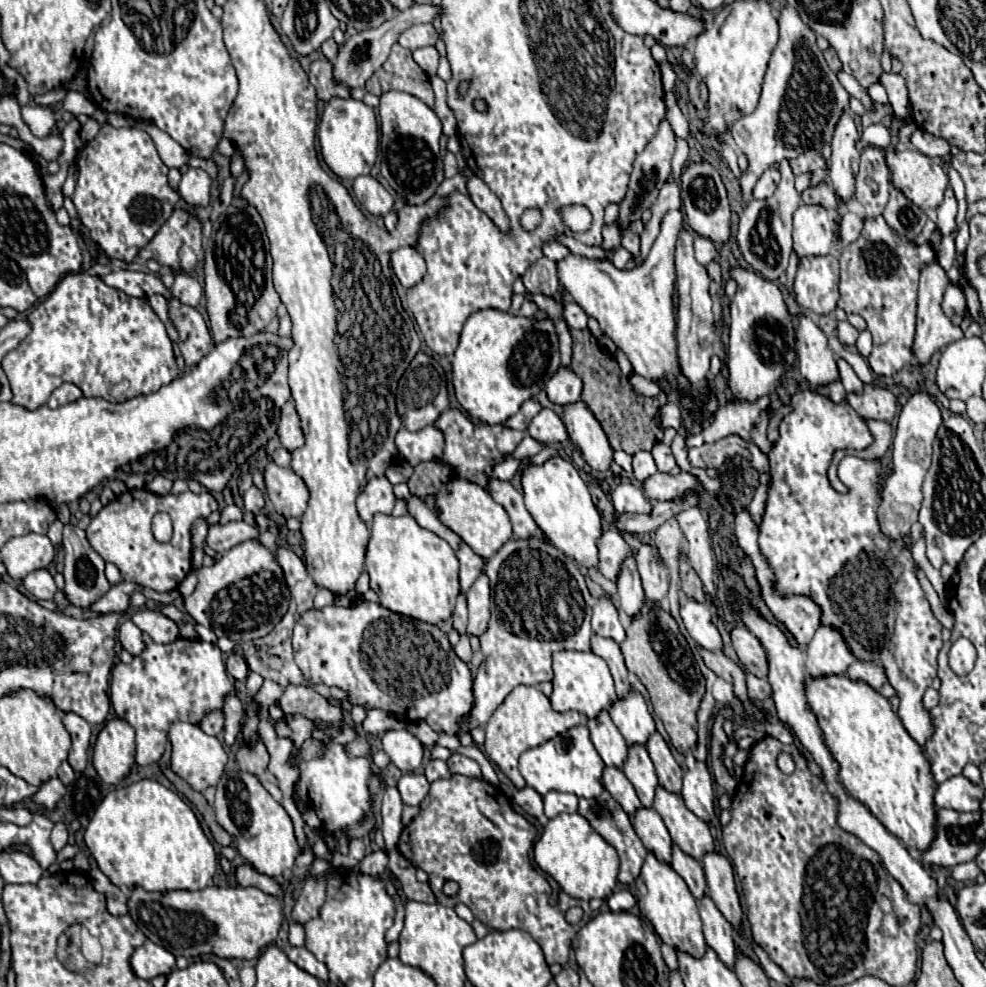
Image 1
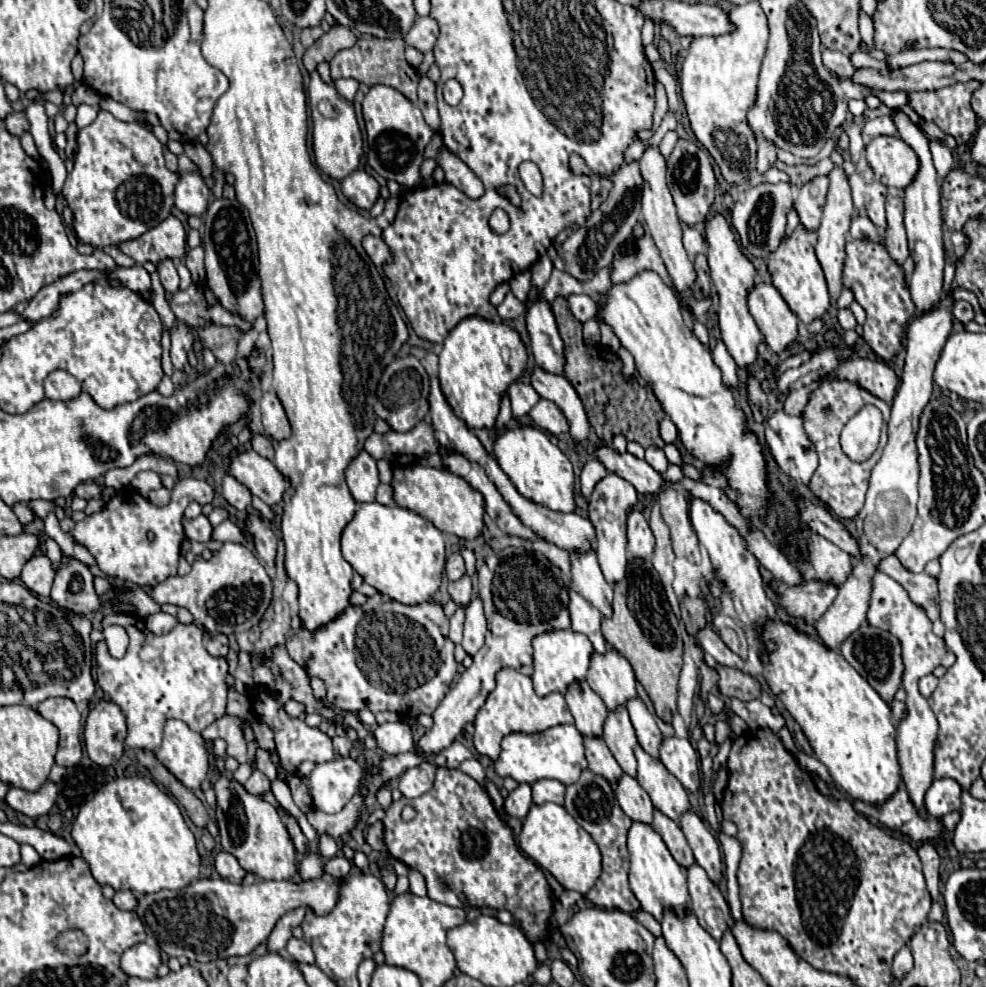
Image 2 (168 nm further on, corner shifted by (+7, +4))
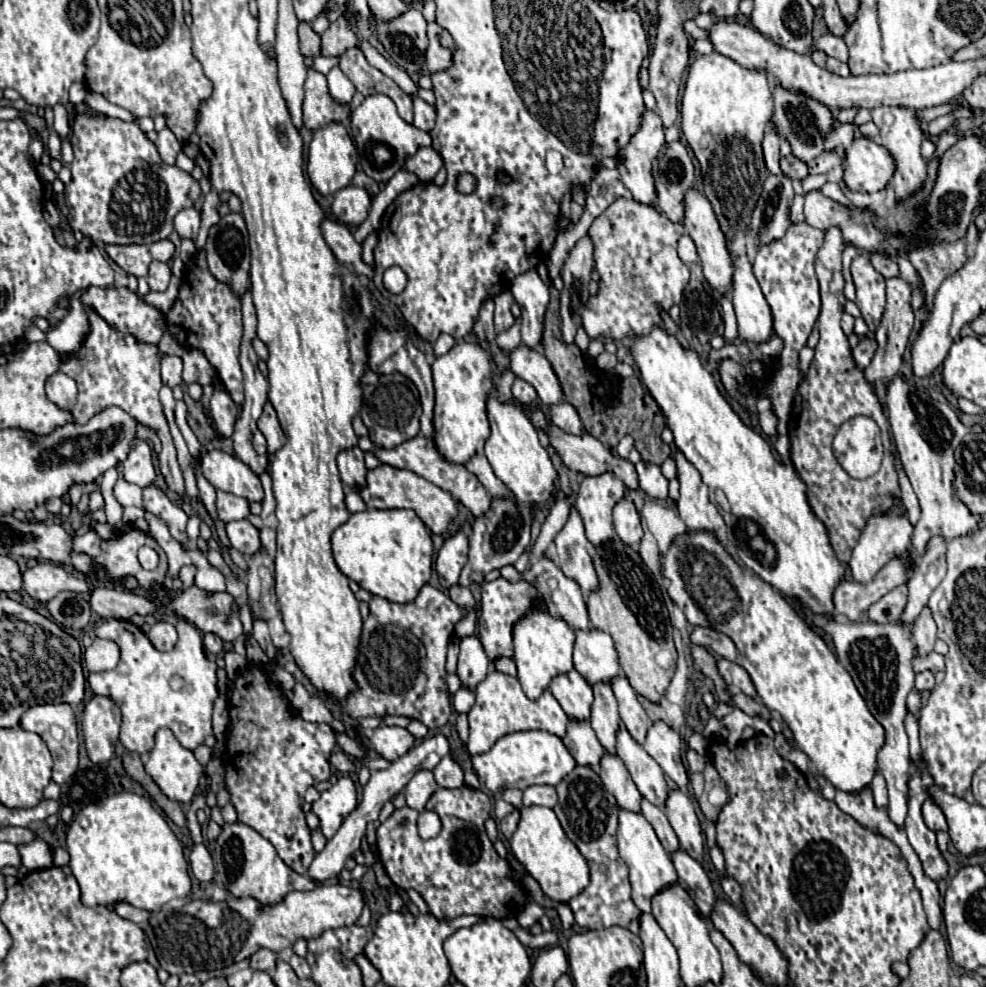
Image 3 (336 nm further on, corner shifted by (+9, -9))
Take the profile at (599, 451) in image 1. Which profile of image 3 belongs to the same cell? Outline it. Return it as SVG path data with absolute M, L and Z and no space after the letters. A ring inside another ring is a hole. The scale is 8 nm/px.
M520 344L510 352L510 368L518 378L530 382L536 388L540 400L546 406L554 406L562 400L560 382L542 352Z

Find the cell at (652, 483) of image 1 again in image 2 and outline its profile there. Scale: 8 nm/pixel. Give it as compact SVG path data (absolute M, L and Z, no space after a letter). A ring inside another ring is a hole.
M600 447L594 455L606 465L608 471L626 479L642 495L656 495L666 485L666 479L662 473L658 473L646 461L640 461L630 453L618 455L610 447Z

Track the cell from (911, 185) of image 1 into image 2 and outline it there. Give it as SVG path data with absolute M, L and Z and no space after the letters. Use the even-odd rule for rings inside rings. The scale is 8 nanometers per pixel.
M876 137L866 145L866 159L876 179L886 187L904 191L918 175L920 161L910 145L900 137Z

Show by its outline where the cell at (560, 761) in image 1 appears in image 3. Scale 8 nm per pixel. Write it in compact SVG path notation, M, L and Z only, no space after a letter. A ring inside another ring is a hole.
M524 730L506 734L488 752L470 756L470 760L480 782L484 782L486 788L492 792L502 792L506 788L524 790L532 784L556 786L576 766L574 758L570 756L562 740L544 730Z

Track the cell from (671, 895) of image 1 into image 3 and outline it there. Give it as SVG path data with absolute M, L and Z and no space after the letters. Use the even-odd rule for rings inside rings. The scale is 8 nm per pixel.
M620 808L618 816L618 850L620 858L626 862L630 870L630 882L632 882L632 900L642 912L650 912L650 898L662 890L662 886L670 886L670 882L676 882L676 870L670 860L670 854L660 844L654 828L640 812L630 812Z

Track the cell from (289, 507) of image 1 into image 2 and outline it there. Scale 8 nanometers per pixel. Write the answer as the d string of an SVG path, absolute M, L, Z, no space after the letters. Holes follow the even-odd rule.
M256 451L238 453L238 457L232 459L230 473L244 483L252 495L260 497L270 507L280 505L290 487L290 479L284 477L272 461L260 457Z

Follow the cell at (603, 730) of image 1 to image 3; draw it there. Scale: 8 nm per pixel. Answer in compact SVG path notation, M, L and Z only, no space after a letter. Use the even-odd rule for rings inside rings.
M570 670L566 674L554 676L548 688L570 718L576 720L590 718L592 686L586 682L586 678L580 672Z

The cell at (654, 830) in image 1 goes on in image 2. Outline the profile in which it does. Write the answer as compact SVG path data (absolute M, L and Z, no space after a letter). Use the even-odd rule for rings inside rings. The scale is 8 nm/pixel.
M624 775L618 781L616 797L618 797L618 803L620 803L622 811L632 821L652 825L652 821L654 821L654 805L650 801L648 793L644 793L644 789L640 789L640 785L638 785L636 779Z

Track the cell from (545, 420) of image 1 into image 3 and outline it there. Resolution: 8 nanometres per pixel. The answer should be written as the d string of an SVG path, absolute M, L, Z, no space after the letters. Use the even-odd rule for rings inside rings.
M562 402L562 404L552 406L552 408L550 408L550 420L552 420L558 428L562 428L562 430L566 430L566 432L570 432L570 434L580 434L580 432L582 432L580 416L578 416L578 412L574 414L574 406L570 406L568 402Z

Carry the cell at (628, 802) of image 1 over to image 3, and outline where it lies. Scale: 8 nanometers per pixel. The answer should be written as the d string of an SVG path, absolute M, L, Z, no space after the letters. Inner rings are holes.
M568 718L568 728L566 728L566 736L562 738L562 742L574 756L576 764L580 764L580 766L596 768L598 758L602 758L602 754L604 754L604 748L598 742L588 720Z

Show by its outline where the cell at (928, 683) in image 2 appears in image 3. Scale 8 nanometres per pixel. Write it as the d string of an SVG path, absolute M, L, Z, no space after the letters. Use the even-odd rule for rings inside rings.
M924 670L920 674L916 674L916 688L922 692L928 692L934 688L934 672Z

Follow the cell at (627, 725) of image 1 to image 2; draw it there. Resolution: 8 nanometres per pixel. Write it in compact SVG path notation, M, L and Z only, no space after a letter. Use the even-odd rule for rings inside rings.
M610 649L606 655L594 653L586 679L592 691L602 697L610 711L616 711L630 699L636 699L634 671L630 663L614 649Z

